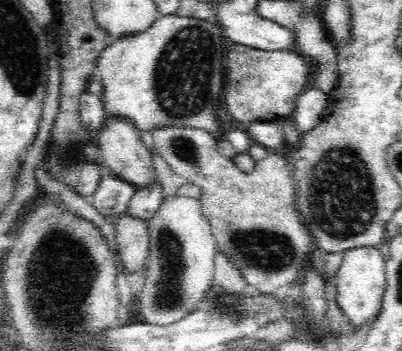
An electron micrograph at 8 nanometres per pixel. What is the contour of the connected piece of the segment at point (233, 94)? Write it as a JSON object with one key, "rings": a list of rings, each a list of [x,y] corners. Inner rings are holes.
{"rings":[[[226,41],[224,54],[224,93],[226,111],[241,126],[252,121],[268,119],[278,121],[293,116],[299,95],[305,89],[309,70],[305,56],[296,48],[263,51],[243,44]]]}

